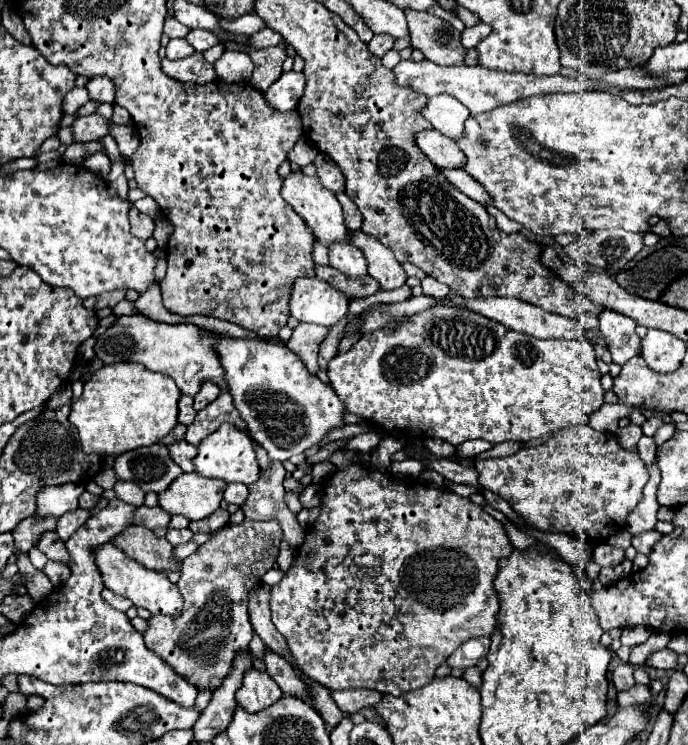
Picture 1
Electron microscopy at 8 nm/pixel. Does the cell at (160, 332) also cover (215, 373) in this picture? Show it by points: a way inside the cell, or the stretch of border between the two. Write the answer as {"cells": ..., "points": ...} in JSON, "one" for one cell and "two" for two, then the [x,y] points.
{"cells":"one","points":[[194,355]]}

